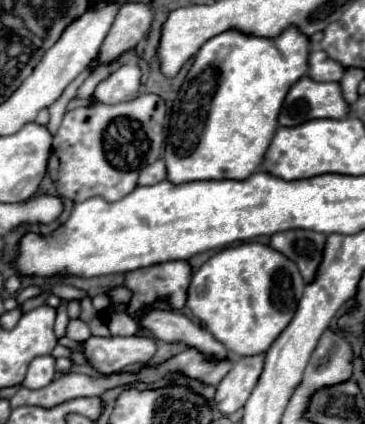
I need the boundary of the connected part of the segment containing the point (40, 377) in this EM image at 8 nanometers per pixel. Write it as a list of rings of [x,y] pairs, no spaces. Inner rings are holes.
[[[43,355],[43,357],[35,357],[29,363],[27,375],[21,385],[27,389],[41,389],[49,385],[53,377],[55,377],[55,359],[51,355]]]

